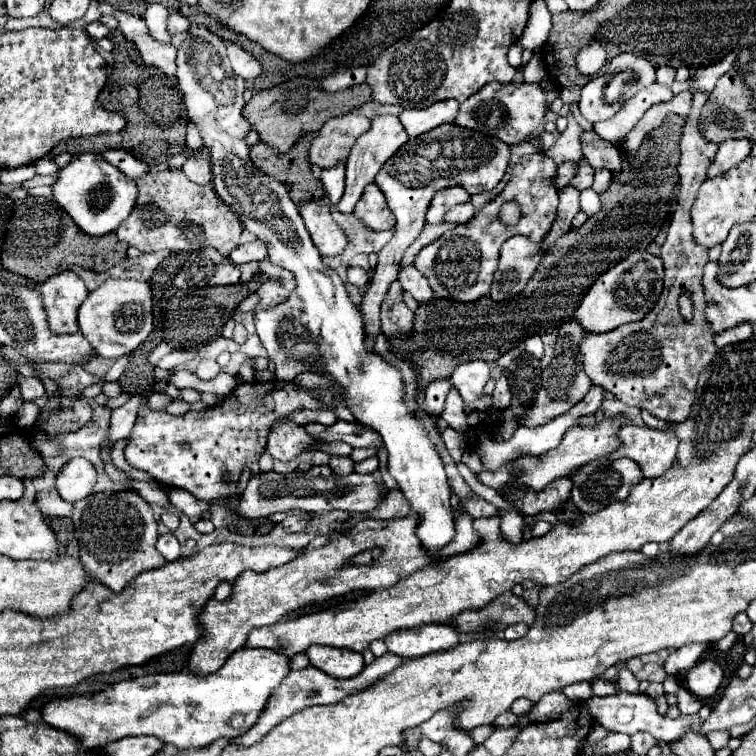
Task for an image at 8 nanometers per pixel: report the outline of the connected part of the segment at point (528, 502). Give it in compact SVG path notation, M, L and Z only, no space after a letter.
M570 478L556 480L556 484L550 484L548 488L544 488L544 492L530 492L528 496L524 496L524 500L520 500L520 504L512 506L528 516L534 516L538 512L556 512L558 506L570 498L570 490L572 490Z

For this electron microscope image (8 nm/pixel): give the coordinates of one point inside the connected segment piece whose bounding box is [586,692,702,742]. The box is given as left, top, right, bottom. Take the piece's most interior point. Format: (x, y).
(623, 712)

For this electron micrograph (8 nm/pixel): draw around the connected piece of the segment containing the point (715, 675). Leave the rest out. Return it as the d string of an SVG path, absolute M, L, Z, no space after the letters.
M704 658L686 672L688 690L698 698L710 698L716 694L725 679L725 671L718 663Z

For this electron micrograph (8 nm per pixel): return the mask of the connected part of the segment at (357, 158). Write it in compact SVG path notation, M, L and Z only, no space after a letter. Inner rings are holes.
M384 114L384 116L376 116L376 118L372 120L370 130L364 132L364 134L356 140L356 144L354 144L354 148L352 148L348 160L346 160L346 190L344 190L342 200L336 204L338 212L350 214L350 212L354 210L354 206L356 206L356 202L360 200L364 188L366 188L370 182L374 182L374 178L376 178L376 174L380 172L380 168L384 166L384 162L386 162L390 156L394 156L396 150L398 150L400 146L404 146L406 142L408 142L408 134L404 132L404 126L400 124L398 116L394 116L394 114Z

